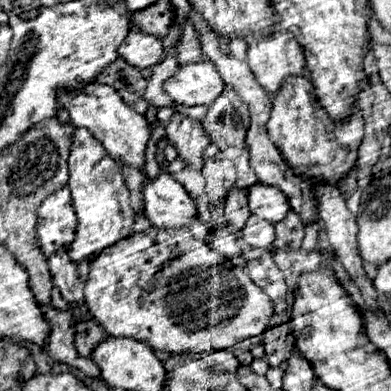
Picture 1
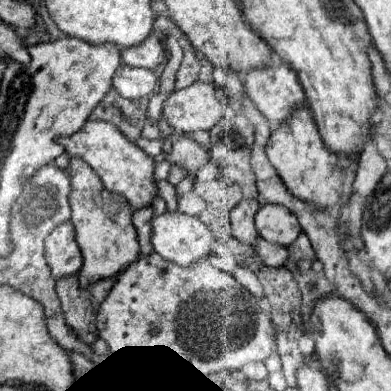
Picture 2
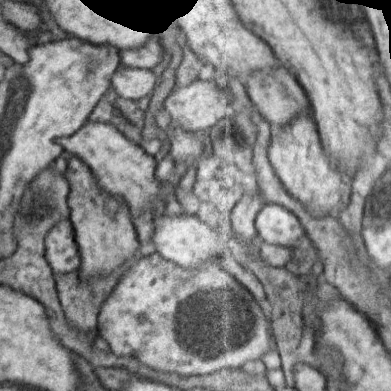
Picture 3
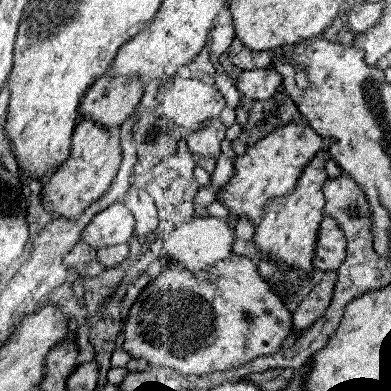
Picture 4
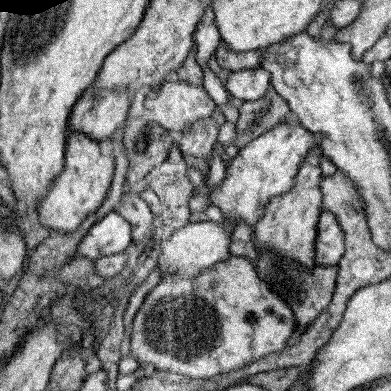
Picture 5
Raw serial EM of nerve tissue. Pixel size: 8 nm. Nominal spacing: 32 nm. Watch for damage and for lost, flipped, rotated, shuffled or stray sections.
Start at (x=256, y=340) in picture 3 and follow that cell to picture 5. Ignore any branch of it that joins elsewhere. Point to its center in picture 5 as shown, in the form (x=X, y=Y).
(x=223, y=319)

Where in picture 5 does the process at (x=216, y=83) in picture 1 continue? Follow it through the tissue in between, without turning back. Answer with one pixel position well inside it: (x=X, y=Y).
(x=176, y=103)

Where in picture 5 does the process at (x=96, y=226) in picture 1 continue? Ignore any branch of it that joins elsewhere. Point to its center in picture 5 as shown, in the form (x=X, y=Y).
(x=290, y=225)

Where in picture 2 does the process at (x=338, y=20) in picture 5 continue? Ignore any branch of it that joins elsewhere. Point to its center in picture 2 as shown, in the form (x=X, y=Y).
(x=19, y=15)

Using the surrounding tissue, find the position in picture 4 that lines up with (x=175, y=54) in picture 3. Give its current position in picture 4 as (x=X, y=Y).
(x=215, y=54)

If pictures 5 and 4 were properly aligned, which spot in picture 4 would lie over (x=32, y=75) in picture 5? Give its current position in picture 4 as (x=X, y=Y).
(x=45, y=61)

